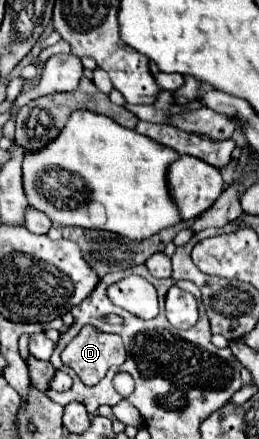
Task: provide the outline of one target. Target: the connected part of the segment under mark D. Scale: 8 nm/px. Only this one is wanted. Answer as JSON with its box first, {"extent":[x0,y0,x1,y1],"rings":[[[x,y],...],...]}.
{"extent":[61,325,125,387],"rings":[[[85,325],[63,349],[61,359],[85,385],[91,387],[107,375],[111,365],[125,363],[123,339],[115,333],[103,333],[93,325]]]}

